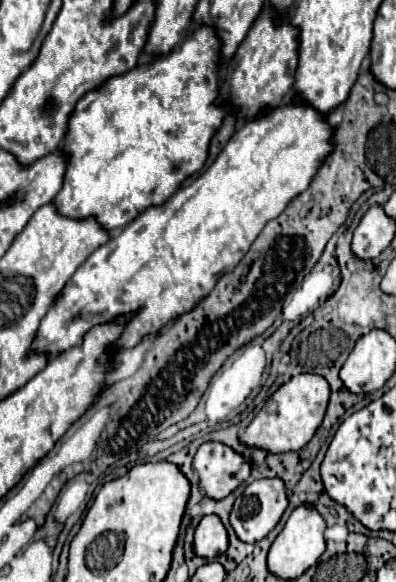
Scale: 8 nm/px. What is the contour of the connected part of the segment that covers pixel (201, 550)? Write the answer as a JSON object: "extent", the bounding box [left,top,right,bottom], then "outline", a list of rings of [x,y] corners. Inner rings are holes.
{"extent":[194,515,228,561],"outline":[[[206,515],[194,531],[194,553],[208,561],[228,549],[228,533],[216,515]]]}

